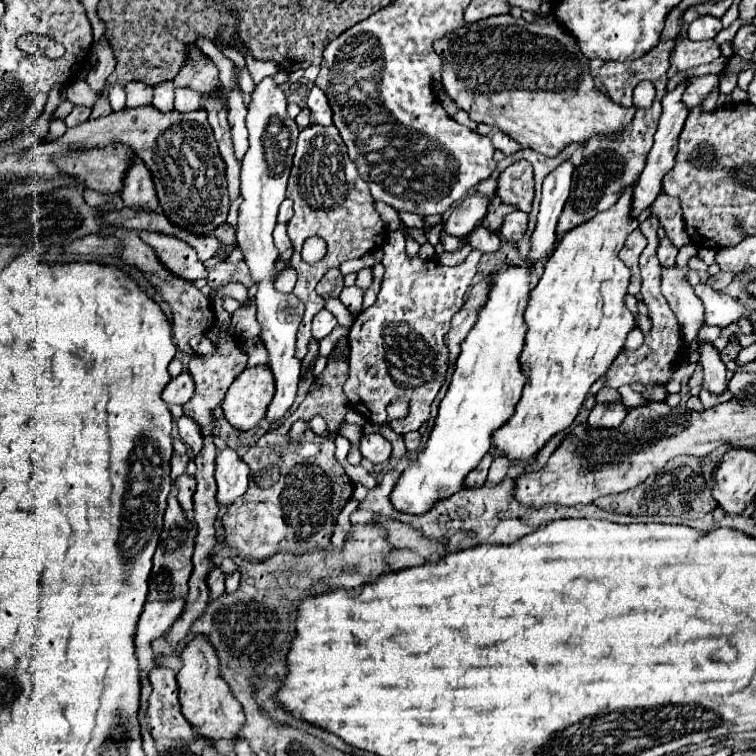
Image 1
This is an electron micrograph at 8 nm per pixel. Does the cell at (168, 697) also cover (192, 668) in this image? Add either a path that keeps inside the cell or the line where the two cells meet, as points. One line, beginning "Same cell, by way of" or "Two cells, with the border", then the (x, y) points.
Two cells, with the border (176, 675), (176, 680), (179, 686), (179, 701), (181, 704), (181, 711), (183, 717), (186, 718), (186, 720), (193, 726)

